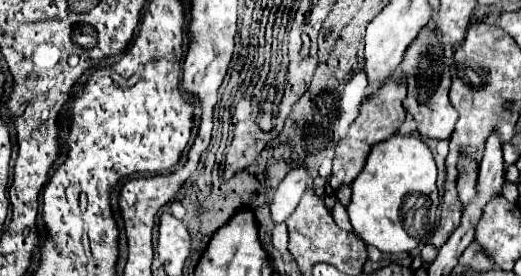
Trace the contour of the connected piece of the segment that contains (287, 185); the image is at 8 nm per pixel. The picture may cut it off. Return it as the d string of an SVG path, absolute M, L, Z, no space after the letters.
M304 164L292 168L286 174L286 178L276 188L274 200L270 204L270 214L276 224L284 222L296 210L298 202L302 200L302 194L306 194L306 190L310 188L310 180L310 170Z

